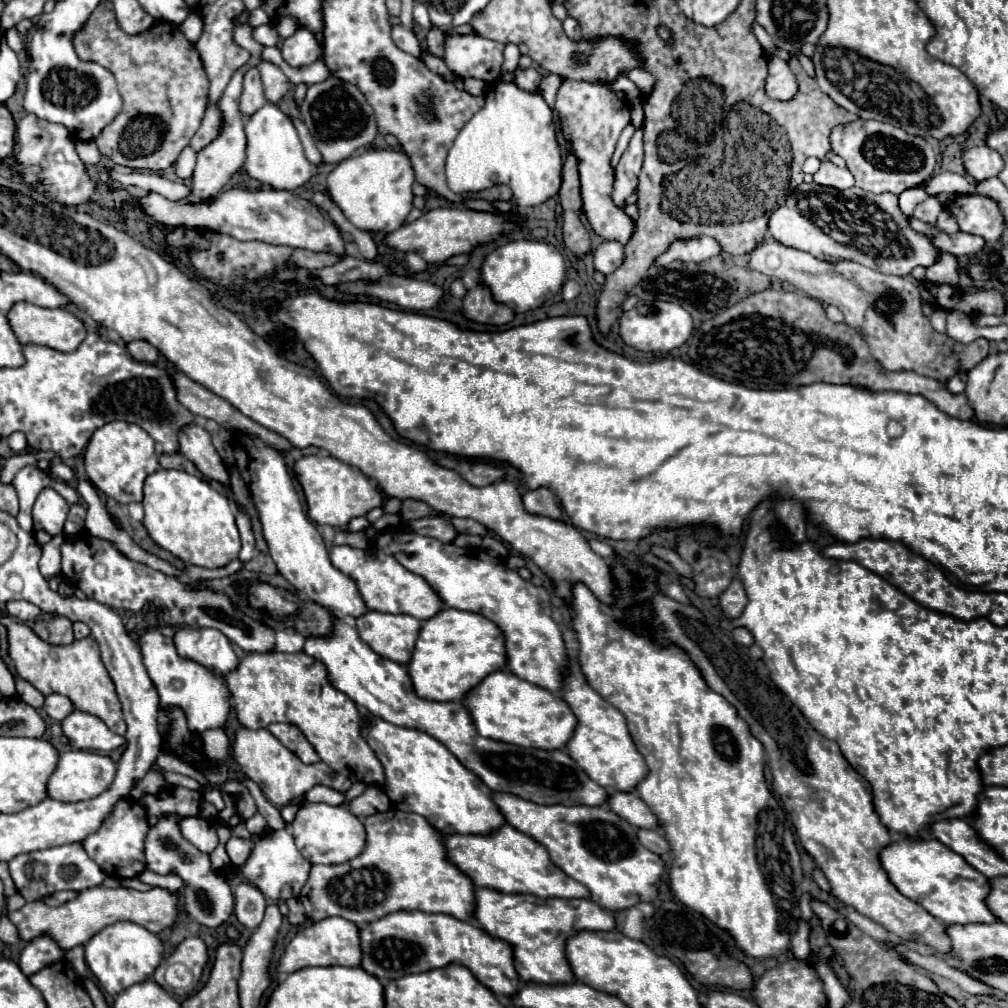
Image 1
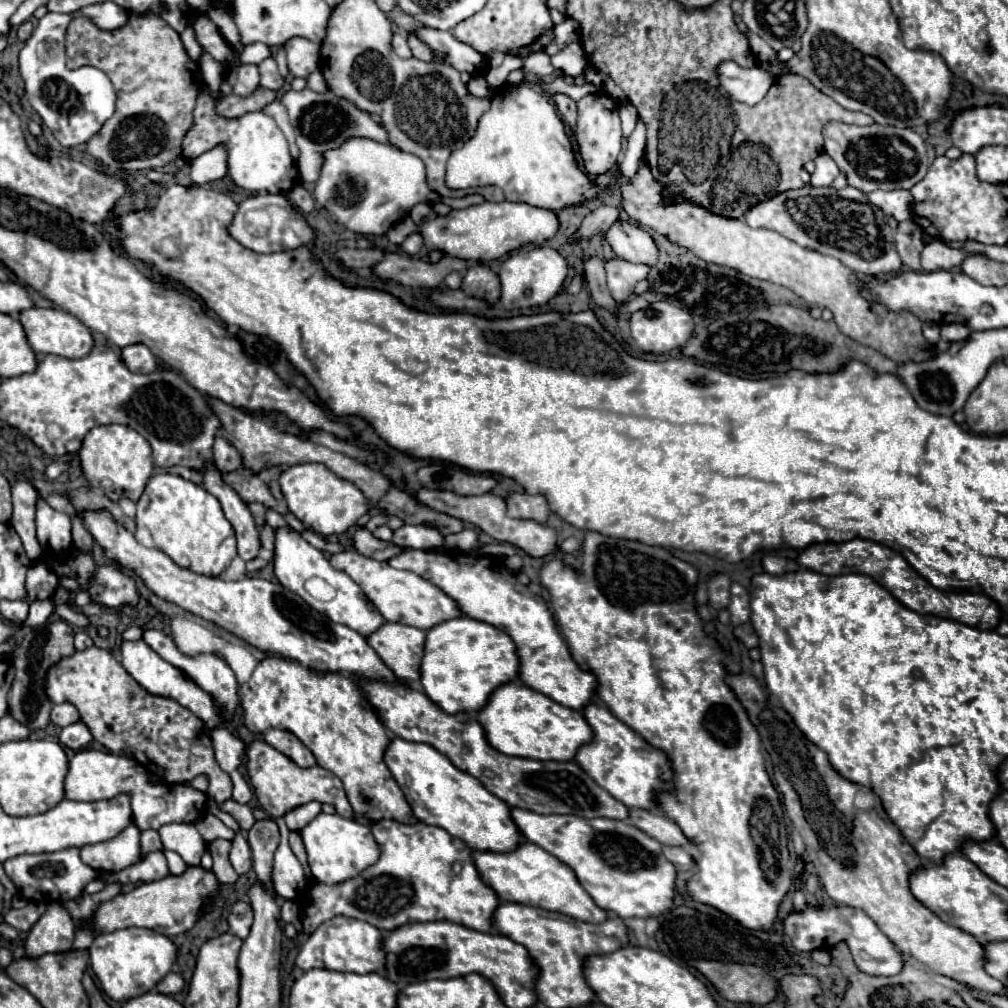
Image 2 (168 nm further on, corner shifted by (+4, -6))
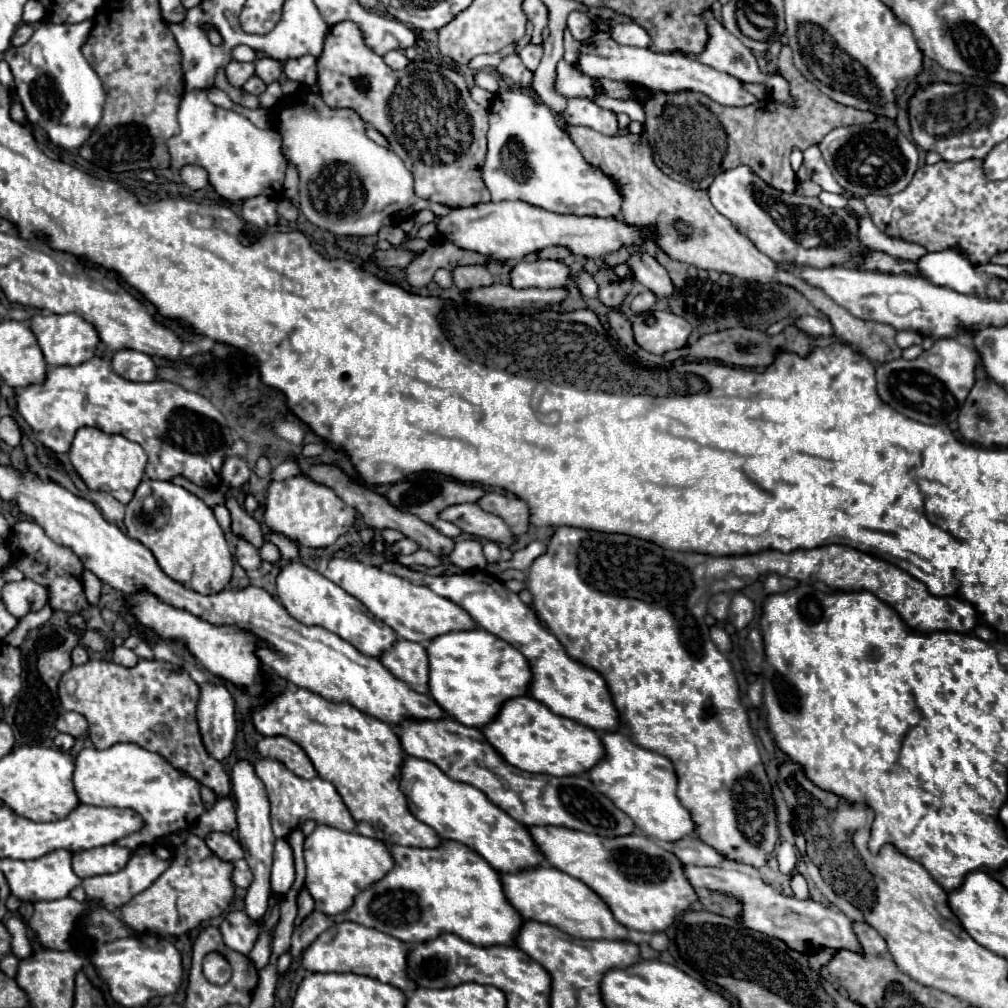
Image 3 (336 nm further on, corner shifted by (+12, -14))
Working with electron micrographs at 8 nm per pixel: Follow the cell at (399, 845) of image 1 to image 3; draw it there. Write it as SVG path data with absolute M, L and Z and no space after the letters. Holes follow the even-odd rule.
M444 840L436 848L388 844L388 850L394 858L394 868L382 880L362 890L348 910L336 916L314 910L304 918L304 922L292 934L294 956L300 956L300 950L306 950L316 936L328 930L328 926L344 920L390 934L404 944L418 944L446 932L456 934L476 946L514 942L522 918L508 904L502 892L500 874L492 870L488 862L480 858L480 854L454 840Z

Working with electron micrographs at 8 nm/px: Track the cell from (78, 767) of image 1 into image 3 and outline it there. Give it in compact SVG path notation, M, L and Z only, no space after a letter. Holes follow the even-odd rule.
M116 744L108 750L84 748L74 760L72 780L80 804L130 808L140 814L144 826L116 842L130 850L136 850L142 844L154 844L158 838L182 830L192 830L196 826L196 818L200 818L206 810L200 800L200 784L196 780L180 774L180 770L168 766L164 758L136 744Z

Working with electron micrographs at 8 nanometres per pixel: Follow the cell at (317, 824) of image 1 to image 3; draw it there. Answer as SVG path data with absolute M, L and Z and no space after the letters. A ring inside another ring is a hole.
M316 826L316 830L306 838L304 860L306 860L306 888L310 890L316 902L316 910L324 914L338 914L348 910L348 906L352 906L352 898L360 890L368 888L372 882L378 882L392 868L392 856L388 854L388 848L384 842L366 838L358 832L344 832L332 826Z

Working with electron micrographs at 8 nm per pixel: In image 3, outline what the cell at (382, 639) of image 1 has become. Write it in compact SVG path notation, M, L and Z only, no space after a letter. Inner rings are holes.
M398 640L392 648L380 654L380 662L404 684L414 684L416 692L428 692L428 654L422 644Z

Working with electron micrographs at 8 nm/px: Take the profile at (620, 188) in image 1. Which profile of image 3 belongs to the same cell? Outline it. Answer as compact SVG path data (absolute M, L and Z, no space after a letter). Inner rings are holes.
M550 246L540 252L540 258L552 258L552 260L566 260L568 256L570 256L570 250L564 246Z

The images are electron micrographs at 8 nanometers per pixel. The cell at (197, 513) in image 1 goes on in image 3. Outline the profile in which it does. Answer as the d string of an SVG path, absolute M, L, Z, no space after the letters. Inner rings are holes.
M144 478L126 506L124 526L130 538L142 542L158 560L160 568L176 582L200 594L216 594L232 576L232 554L212 508L182 486Z

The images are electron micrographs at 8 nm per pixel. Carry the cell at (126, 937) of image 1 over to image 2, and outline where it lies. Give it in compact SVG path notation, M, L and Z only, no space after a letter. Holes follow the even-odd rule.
M126 928L108 934L98 934L90 946L90 966L98 976L104 992L112 1000L136 998L136 994L146 994L156 988L156 984L172 970L176 962L174 942L148 928Z

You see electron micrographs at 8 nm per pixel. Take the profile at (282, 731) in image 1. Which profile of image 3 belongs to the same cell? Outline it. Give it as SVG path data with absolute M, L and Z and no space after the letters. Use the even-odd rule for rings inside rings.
M284 736L262 738L256 744L256 750L264 758L272 758L272 760L282 762L288 770L292 770L300 778L314 778L316 776L316 770L314 770L310 758L306 756L306 752L298 744L294 744L292 740L288 740Z

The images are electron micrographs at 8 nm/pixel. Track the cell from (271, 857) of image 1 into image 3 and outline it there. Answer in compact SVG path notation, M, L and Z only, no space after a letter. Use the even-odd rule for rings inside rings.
M284 838L276 840L274 848L274 866L272 866L272 892L278 898L284 898L294 884L294 858L292 848Z

